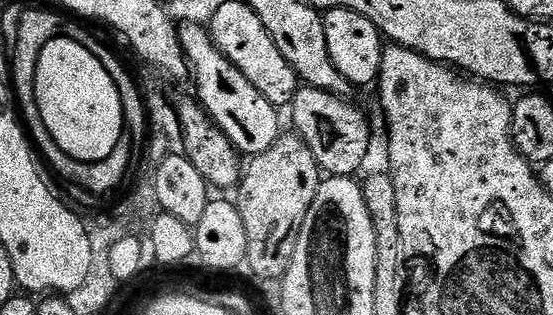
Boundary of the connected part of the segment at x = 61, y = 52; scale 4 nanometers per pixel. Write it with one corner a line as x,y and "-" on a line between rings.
64,36
50,40
37,58
35,93
41,118
53,142
57,142
60,150
71,157
72,161
94,166
120,151
119,139
123,134
125,135
121,94
118,93
118,88
110,77
109,71
105,70
105,66
85,46

